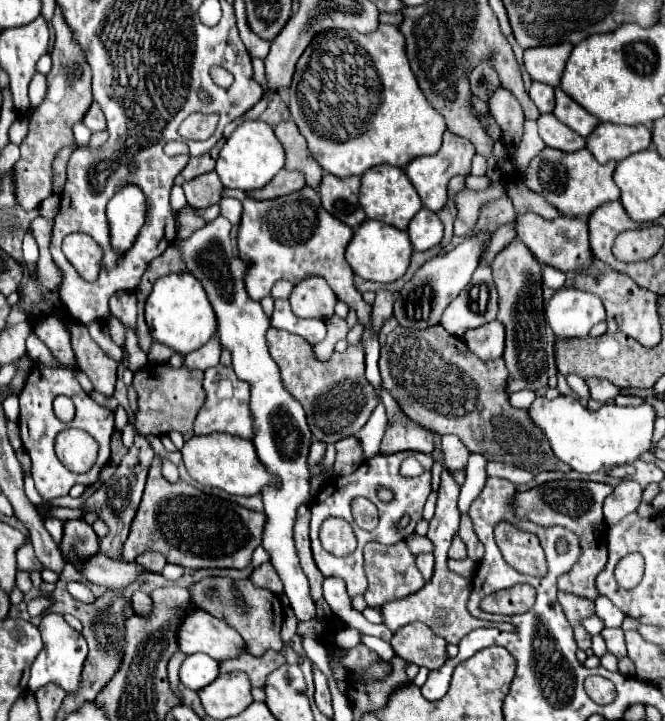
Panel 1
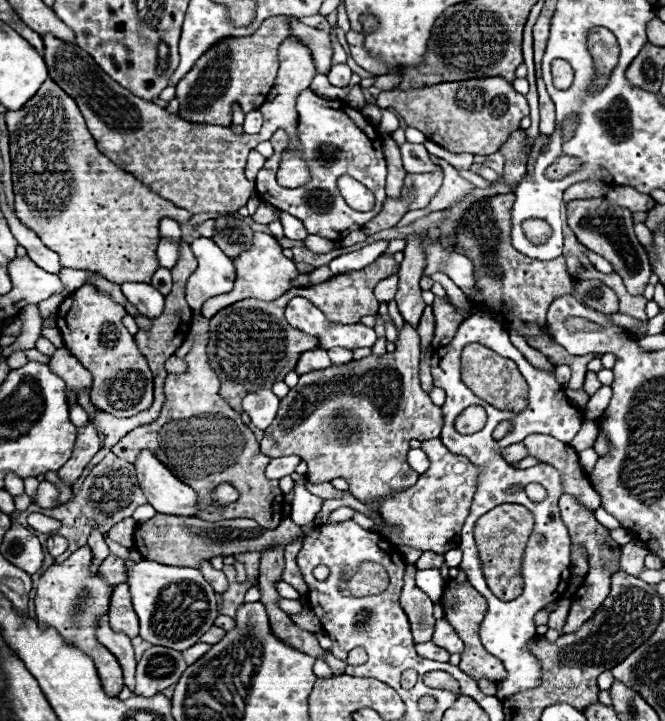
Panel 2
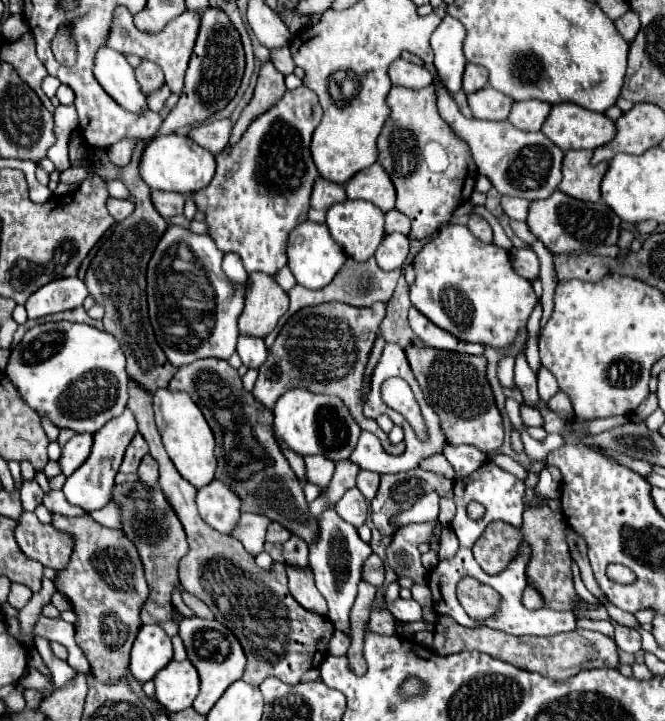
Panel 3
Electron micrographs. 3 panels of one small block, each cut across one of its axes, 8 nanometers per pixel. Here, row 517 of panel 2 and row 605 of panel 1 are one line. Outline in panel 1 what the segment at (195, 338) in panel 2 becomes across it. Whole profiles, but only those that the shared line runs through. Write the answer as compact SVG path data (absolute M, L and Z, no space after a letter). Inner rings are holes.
M222 576L204 578L196 584L192 584L188 590L194 596L196 604L210 604L212 616L226 620L234 630L238 630L254 656L260 656L266 650L276 650L276 652L282 650L284 644L282 644L282 638L280 638L280 628L282 628L282 622L284 622L284 608L282 608L280 598L276 594L272 594L270 590L256 588L248 578L246 580L232 580L232 578L222 578ZM206 588L216 588L218 594L214 598L208 598L204 594ZM232 590L238 590L238 594L242 594L242 598L244 598L246 606L250 606L250 610L242 610L242 606L238 606L238 602L230 602L230 598L234 594Z

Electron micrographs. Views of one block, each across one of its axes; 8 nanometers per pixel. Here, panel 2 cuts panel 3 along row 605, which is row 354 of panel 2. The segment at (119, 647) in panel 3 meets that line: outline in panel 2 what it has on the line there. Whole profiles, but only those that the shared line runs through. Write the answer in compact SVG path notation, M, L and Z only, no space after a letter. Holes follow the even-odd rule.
M84 284L70 294L56 314L56 326L66 348L92 374L92 404L112 416L134 416L152 404L152 372L134 336L122 324L124 314L126 310L112 296L92 284Z

